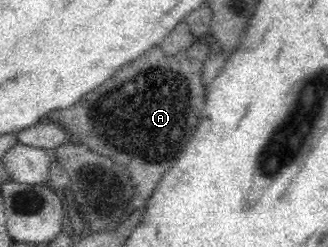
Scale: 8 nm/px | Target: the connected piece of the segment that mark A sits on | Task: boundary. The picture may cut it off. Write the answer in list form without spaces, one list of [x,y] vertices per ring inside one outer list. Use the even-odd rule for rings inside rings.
[[[197,40],[193,48],[173,57],[168,57],[158,46],[120,67],[100,88],[84,95],[68,110],[58,111],[61,119],[56,125],[66,130],[68,139],[90,149],[93,153],[126,166],[126,170],[130,172],[134,180],[134,198],[131,198],[130,204],[127,204],[126,216],[137,208],[146,206],[147,200],[153,195],[163,174],[176,162],[178,155],[184,150],[184,145],[192,138],[194,128],[198,126],[198,114],[204,108],[204,96],[206,96],[200,74],[209,52],[208,46],[202,41]]]

